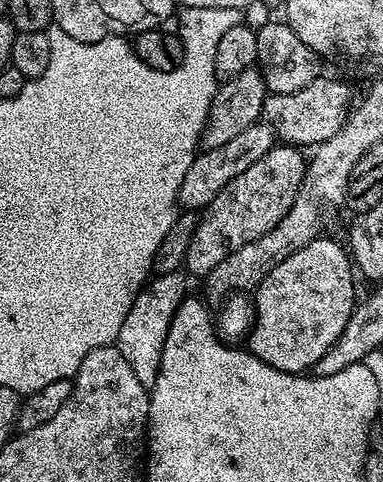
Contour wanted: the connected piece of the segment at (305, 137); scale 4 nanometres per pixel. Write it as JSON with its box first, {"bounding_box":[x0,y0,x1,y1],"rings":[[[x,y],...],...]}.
{"bounding_box":[263,77,354,147],"rings":[[[326,77],[310,83],[310,87],[302,87],[302,91],[274,93],[264,101],[263,120],[285,146],[315,147],[326,143],[330,135],[338,135],[338,131],[347,121],[348,114],[354,105],[352,93],[348,90],[346,82]]]}

